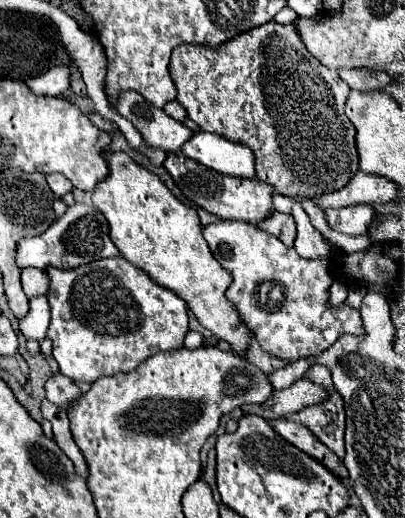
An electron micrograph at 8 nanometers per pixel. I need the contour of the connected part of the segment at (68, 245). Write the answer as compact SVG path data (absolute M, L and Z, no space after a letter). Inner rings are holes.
M74 203L68 207L68 211L58 217L50 229L46 229L38 237L28 237L18 241L16 247L16 263L18 267L36 267L46 273L48 267L54 269L76 269L78 265L86 265L90 261L96 261L98 257L118 257L120 251L110 241L108 235L108 221L106 217L96 211L94 205Z

